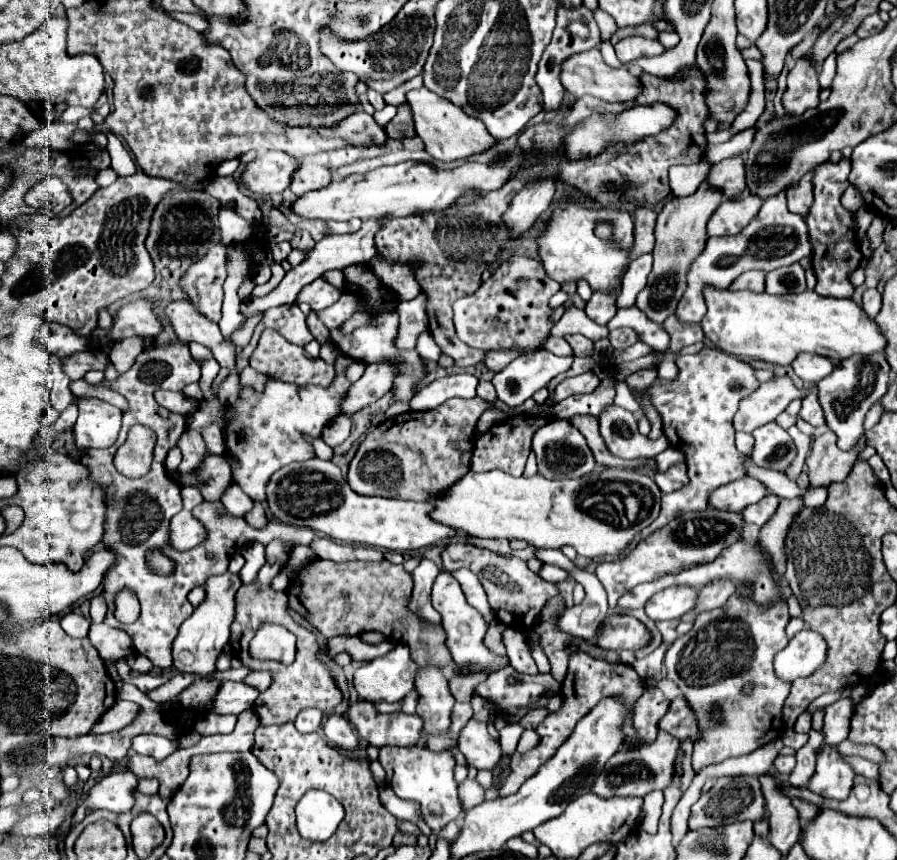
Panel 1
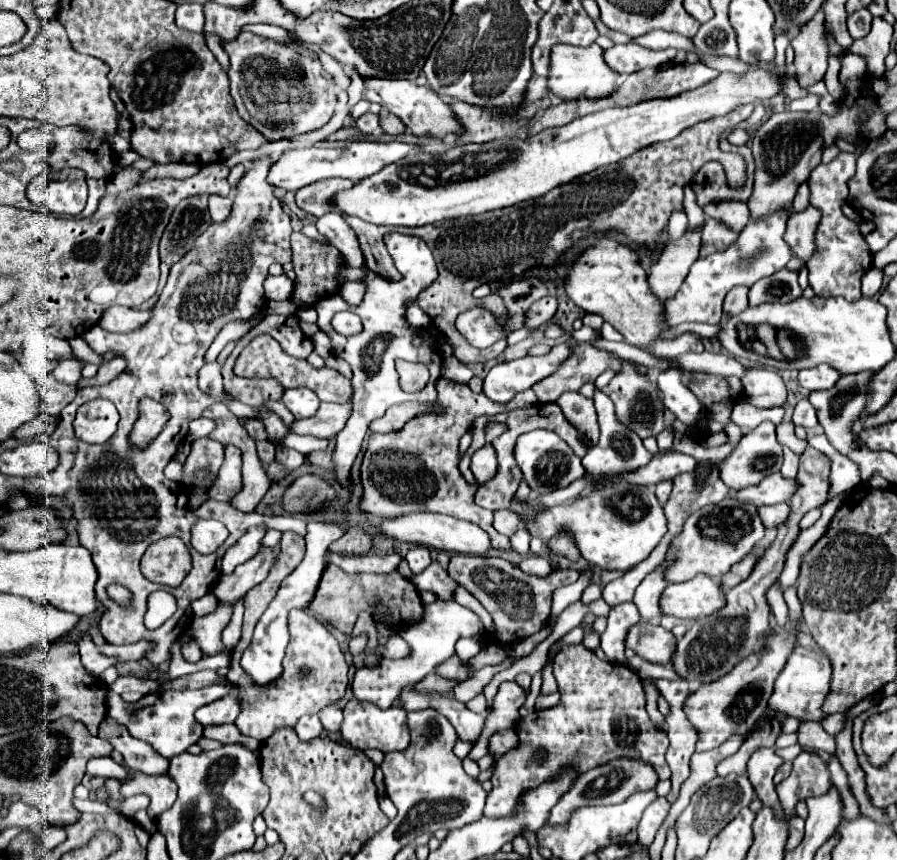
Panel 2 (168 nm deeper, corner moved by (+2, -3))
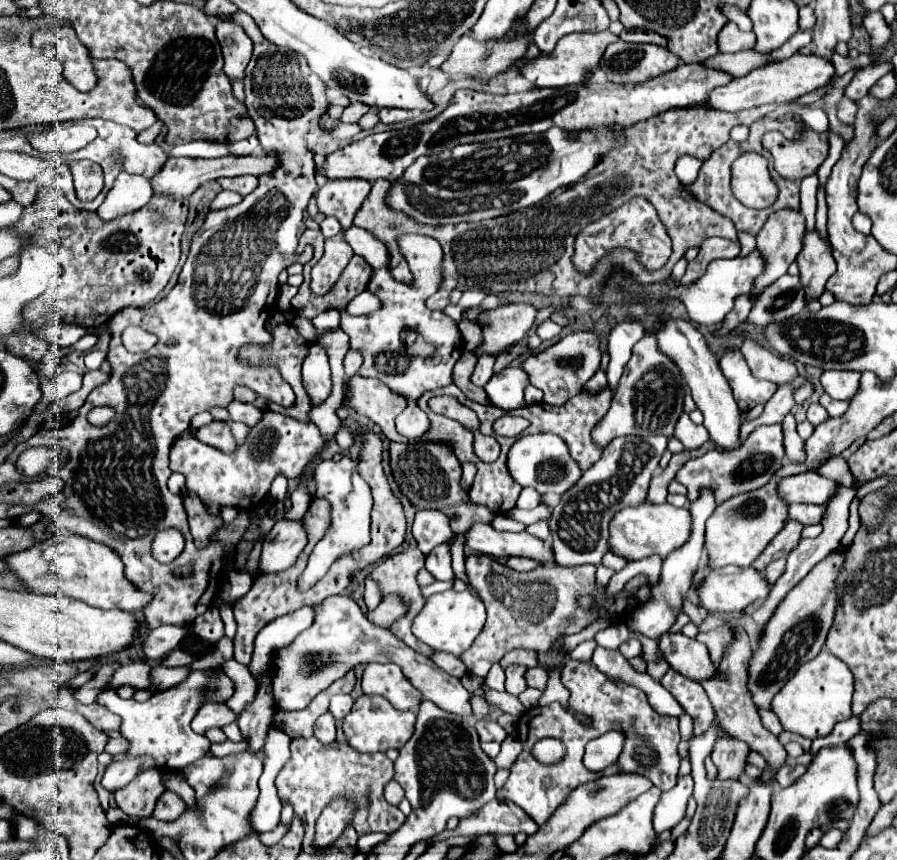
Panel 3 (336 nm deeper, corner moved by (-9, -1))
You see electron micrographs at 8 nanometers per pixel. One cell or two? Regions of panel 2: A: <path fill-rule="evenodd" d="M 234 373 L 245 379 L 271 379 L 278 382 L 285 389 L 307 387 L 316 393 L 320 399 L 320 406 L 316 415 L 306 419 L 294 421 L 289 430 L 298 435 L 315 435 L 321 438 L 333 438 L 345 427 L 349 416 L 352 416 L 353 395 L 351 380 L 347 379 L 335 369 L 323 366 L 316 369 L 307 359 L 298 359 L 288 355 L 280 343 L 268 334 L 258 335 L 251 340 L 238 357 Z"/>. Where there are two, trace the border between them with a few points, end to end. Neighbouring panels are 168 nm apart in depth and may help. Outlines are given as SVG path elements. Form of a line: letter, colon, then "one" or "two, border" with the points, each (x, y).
A: two, border (350, 401), (335, 402), (320, 402)

